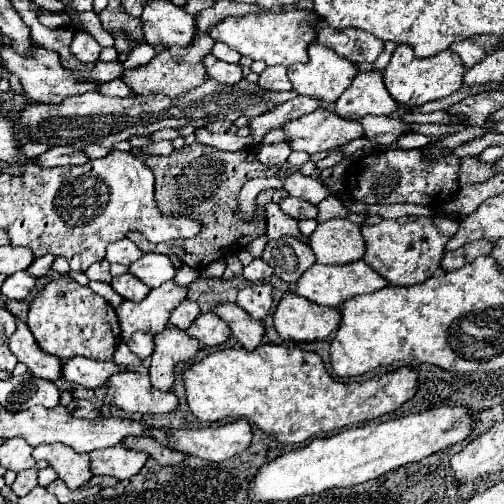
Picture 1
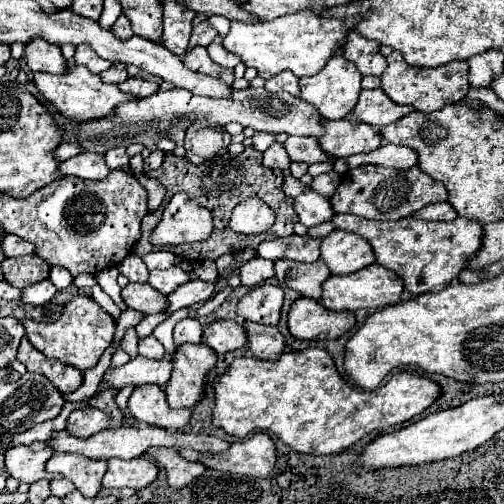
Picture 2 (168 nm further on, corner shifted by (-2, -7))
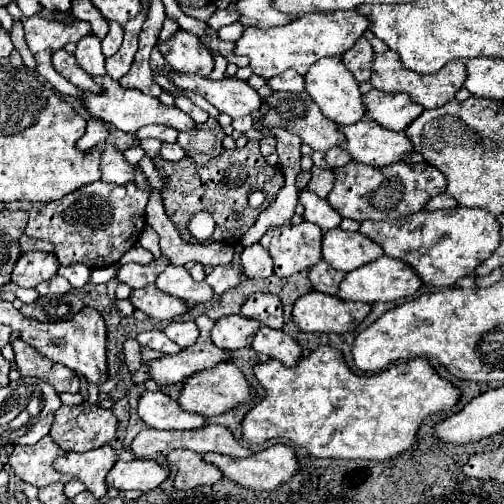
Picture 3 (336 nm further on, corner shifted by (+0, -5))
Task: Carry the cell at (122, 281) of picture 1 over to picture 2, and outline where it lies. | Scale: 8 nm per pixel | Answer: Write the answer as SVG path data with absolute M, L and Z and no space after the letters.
M128 284L122 290L122 298L128 308L142 314L158 314L168 308L168 298L156 292L150 284Z

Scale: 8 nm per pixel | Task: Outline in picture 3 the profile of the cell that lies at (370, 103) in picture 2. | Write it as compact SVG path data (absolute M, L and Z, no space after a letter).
M370 90L362 94L366 114L388 130L402 132L414 118L422 114L422 106L414 104L408 94L388 94L380 90Z

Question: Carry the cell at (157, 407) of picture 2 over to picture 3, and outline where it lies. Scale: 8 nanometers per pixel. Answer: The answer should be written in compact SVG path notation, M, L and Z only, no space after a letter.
M146 390L140 396L138 416L146 426L160 430L194 430L206 424L204 416L180 410L178 402L160 390Z

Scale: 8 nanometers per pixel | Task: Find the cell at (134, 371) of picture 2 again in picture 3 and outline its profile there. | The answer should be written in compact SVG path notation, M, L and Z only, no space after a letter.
M196 316L196 324L200 328L198 342L190 348L184 348L180 354L162 356L158 360L148 362L148 376L154 384L178 384L184 382L190 374L206 370L222 360L230 360L226 350L220 350L210 340L210 330L214 322L208 316Z

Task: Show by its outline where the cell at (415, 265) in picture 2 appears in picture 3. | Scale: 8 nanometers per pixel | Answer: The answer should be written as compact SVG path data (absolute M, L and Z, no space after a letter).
M452 208L426 212L420 210L408 218L362 222L360 232L382 246L386 256L406 262L424 286L444 288L456 280L474 274L474 268L492 254L500 242L500 224L482 208Z

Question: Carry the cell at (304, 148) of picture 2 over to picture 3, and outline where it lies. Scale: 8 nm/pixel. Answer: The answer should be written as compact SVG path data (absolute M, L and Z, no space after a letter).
M332 148L324 152L324 160L328 162L330 168L340 168L340 166L346 166L352 158L342 148Z

